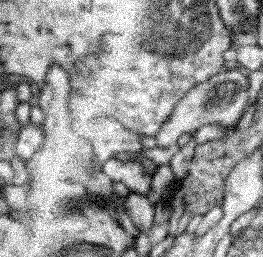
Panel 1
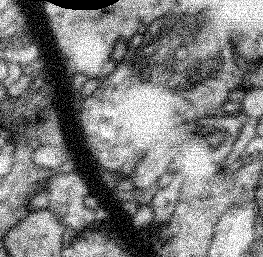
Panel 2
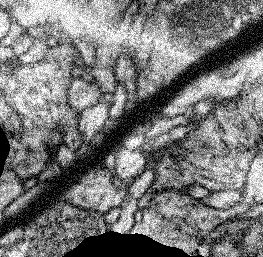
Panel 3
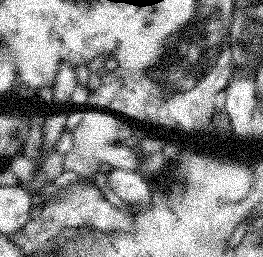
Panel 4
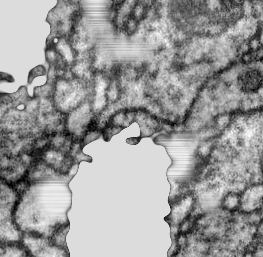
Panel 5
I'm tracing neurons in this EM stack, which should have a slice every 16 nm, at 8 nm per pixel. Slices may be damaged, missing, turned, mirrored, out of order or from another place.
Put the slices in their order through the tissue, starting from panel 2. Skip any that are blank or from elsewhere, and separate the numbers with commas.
2, 1, 4, 3, 5

